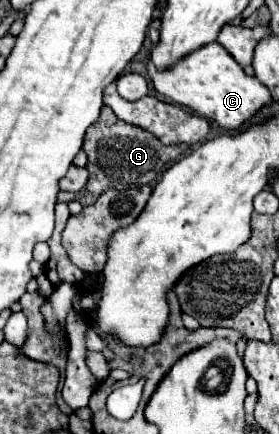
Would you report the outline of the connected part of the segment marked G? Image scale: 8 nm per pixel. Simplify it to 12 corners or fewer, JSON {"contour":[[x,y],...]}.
{"contour":[[118,119],[88,127],[88,185],[58,201],[92,205],[110,187],[156,183],[188,151]]}

